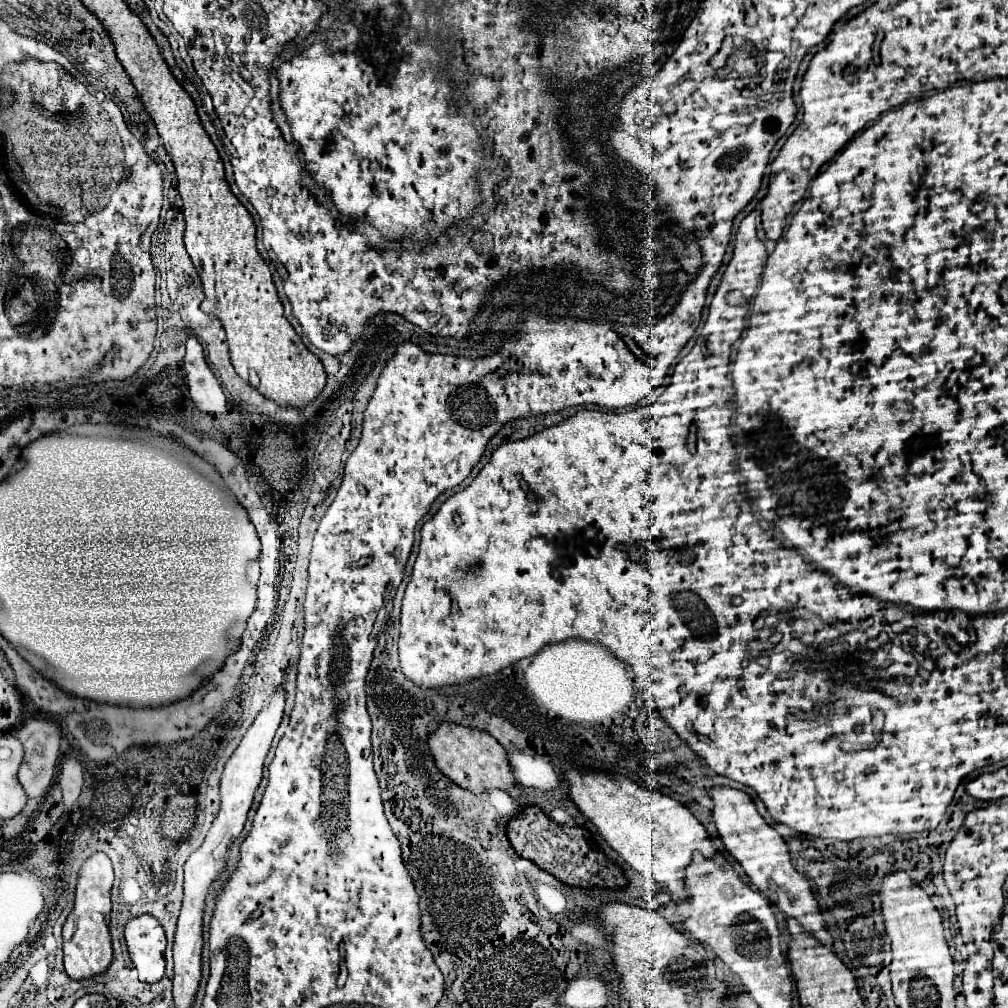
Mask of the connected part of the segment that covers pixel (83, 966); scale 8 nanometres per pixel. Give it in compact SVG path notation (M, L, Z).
M102 852L90 856L80 868L76 904L64 924L64 968L72 980L84 980L104 974L112 964L112 938L108 932L112 880L114 872L110 858Z

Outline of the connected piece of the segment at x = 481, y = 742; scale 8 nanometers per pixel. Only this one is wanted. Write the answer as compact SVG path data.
M444 720L442 724L438 724L434 732L430 732L428 738L430 738L428 740L430 754L438 770L444 776L448 776L452 782L456 782L458 786L476 794L484 792L486 788L508 790L510 786L514 786L514 776L508 768L506 750L488 732Z

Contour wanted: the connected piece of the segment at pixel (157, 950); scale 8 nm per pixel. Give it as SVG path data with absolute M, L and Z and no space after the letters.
M150 914L132 918L126 924L124 938L128 944L130 958L140 974L140 980L148 984L158 982L164 976L166 950L166 936L160 922Z

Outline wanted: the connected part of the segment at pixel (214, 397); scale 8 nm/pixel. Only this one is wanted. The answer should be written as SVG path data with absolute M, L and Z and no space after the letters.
M192 336L186 342L186 358L184 358L184 370L186 370L186 384L190 390L190 398L202 412L210 414L222 414L226 410L226 396L222 392L222 386L218 378L212 374L202 344Z

